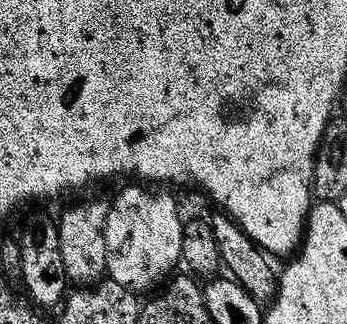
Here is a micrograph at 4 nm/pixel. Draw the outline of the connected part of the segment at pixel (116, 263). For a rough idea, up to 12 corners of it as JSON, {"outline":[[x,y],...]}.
{"outline":[[136,182],[105,216],[107,277],[155,289],[182,259],[175,198]]}

